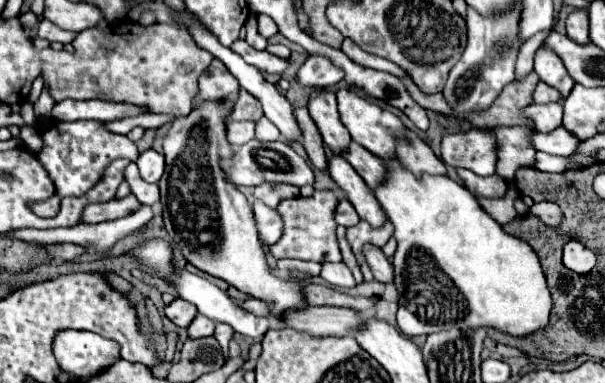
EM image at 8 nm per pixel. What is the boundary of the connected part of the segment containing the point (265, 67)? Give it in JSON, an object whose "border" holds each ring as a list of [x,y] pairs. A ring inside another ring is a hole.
{"border":[[[242,27],[239,33],[239,38],[242,40],[236,40],[236,44],[232,44],[230,48],[240,54],[248,64],[256,66],[260,72],[276,72],[276,74],[282,74],[288,66],[290,66],[290,58],[278,58],[266,50],[256,50],[252,48],[248,42],[246,42],[246,29]]]}

